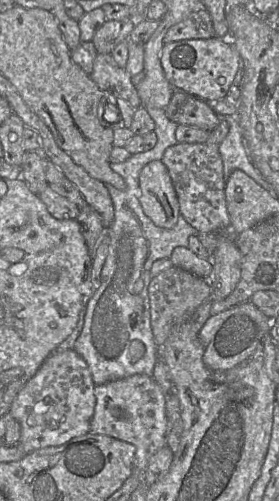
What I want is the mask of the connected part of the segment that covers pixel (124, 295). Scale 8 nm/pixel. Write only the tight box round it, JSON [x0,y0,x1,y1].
[73,108,196,386]

